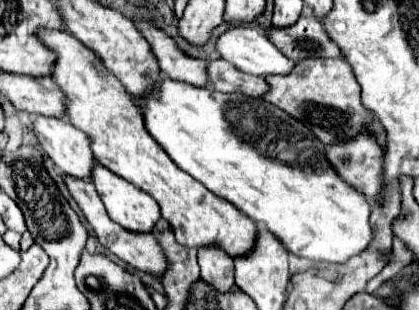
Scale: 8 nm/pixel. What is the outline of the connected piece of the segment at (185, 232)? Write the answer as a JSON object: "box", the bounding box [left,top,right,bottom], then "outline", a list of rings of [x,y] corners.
{"box":[36,28,256,256],"outline":[[[40,28],[36,30],[36,36],[40,36],[40,40],[56,54],[50,76],[64,92],[66,118],[72,126],[88,134],[96,160],[120,178],[150,194],[158,202],[162,218],[174,228],[180,244],[194,248],[200,248],[202,244],[218,244],[230,256],[250,252],[256,238],[256,224],[252,218],[236,210],[230,202],[224,202],[224,198],[216,198],[216,194],[204,190],[196,178],[188,178],[188,174],[176,170],[176,164],[144,130],[140,108],[132,96],[124,90],[118,78],[108,72],[100,58],[64,30]]]}

